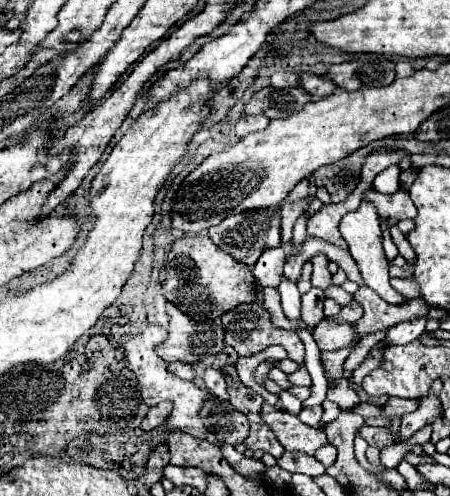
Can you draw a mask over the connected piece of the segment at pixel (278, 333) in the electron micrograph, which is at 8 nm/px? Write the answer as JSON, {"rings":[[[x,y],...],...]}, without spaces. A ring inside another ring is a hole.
{"rings":[[[244,303],[238,305],[232,313],[224,313],[222,317],[222,327],[226,331],[226,345],[230,345],[232,349],[236,349],[236,353],[240,357],[250,357],[254,353],[260,353],[264,351],[266,347],[270,345],[280,345],[286,349],[288,357],[292,361],[296,361],[298,365],[304,363],[304,343],[300,341],[300,337],[292,331],[282,331],[282,329],[276,329],[272,323],[270,323],[270,317],[261,304],[258,303]]]}

